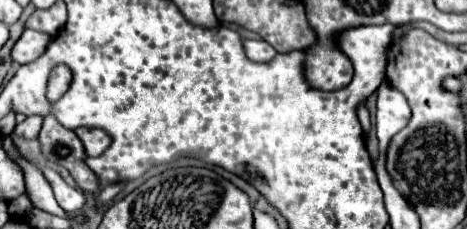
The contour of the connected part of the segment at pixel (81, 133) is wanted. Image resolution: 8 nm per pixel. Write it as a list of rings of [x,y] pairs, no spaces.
[[[78,127],[76,135],[84,143],[84,151],[88,157],[98,157],[106,151],[110,145],[110,137],[102,129],[88,129],[88,127]]]

